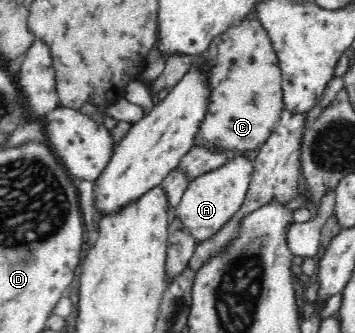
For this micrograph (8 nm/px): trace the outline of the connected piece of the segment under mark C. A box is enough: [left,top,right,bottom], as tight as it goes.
[193,19,283,152]

